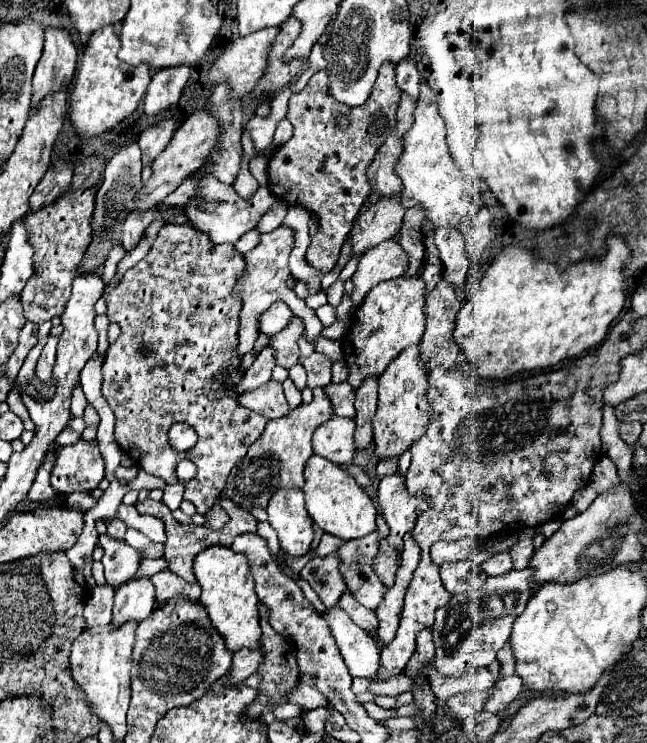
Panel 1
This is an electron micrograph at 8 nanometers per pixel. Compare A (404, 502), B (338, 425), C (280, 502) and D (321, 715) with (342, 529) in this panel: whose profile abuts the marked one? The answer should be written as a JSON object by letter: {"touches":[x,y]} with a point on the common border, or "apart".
{"A":{"touches":[375,504]},"B":{"touches":[328,459]},"C":{"touches":[305,506]},"D":"apart"}

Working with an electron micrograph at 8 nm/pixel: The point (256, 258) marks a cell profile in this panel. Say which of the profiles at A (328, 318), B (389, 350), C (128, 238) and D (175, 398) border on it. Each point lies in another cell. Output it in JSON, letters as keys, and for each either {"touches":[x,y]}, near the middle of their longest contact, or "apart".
{"A":{"touches":[318,318]},"B":{"touches":[341,349]},"C":"apart","D":{"touches":[241,304]}}

